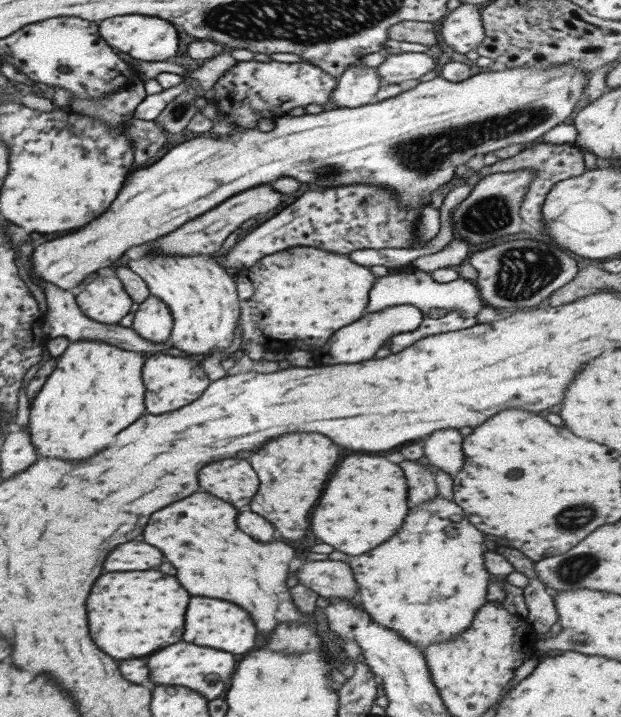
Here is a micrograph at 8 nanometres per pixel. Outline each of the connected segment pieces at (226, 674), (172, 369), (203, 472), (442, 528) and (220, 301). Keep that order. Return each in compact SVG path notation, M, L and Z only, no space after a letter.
M185 642L171 644L163 650L157 650L147 658L147 670L149 670L149 682L155 684L171 684L171 686L185 686L189 690L199 692L207 701L217 699L229 686L235 658L229 652L217 652L203 646L193 646Z
M155 352L145 358L143 368L141 368L141 378L143 378L143 386L145 386L145 410L149 414L171 412L171 410L177 410L177 408L193 402L210 382L199 361L160 352Z
M227 458L203 466L197 474L199 486L229 502L237 510L249 510L251 496L257 490L257 478L245 460Z
M437 494L429 502L411 508L403 520L403 526L395 536L391 536L391 540L379 544L379 548L369 550L367 554L353 556L349 560L348 566L359 586L356 600L374 624L409 640L421 651L429 644L459 637L471 625L475 612L487 602L489 574L483 569L486 549L483 533L467 520L455 502Z
M147 254L127 262L127 266L143 279L151 296L162 300L172 316L168 336L173 348L188 356L209 357L213 348L231 346L235 324L239 318L239 299L235 281L209 255L165 256Z

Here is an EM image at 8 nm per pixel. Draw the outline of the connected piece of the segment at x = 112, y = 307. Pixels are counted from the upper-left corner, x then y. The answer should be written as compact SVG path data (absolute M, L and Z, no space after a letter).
M96 273L87 284L80 285L74 299L87 318L110 325L117 325L132 303L117 276L107 278Z

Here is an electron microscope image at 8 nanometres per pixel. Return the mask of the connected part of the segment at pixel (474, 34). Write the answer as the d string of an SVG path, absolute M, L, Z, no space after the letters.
M459 4L447 12L439 28L441 40L459 54L473 50L484 39L484 28L477 5Z

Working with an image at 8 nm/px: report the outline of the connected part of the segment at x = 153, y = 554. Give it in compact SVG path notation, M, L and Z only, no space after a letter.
M125 542L115 546L103 560L103 572L147 570L161 562L161 552L145 542Z

